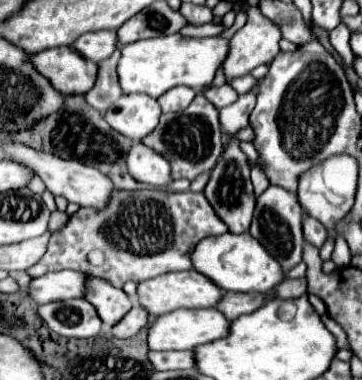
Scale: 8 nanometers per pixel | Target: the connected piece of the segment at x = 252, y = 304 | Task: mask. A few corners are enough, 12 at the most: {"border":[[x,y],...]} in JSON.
{"border":[[228,291],[216,303],[224,317],[256,311],[262,293]]}

